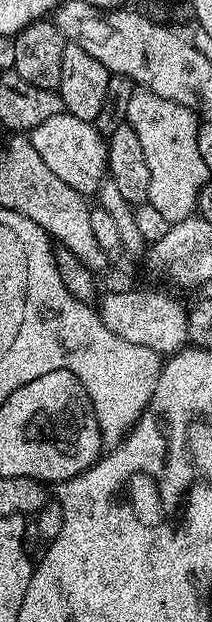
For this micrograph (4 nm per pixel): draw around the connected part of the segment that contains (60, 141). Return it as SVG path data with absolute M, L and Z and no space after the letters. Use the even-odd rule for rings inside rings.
M66 111L59 112L54 114L54 118L42 122L42 126L32 129L30 139L39 157L66 185L72 186L85 198L99 193L108 176L108 145L93 121L79 120Z

